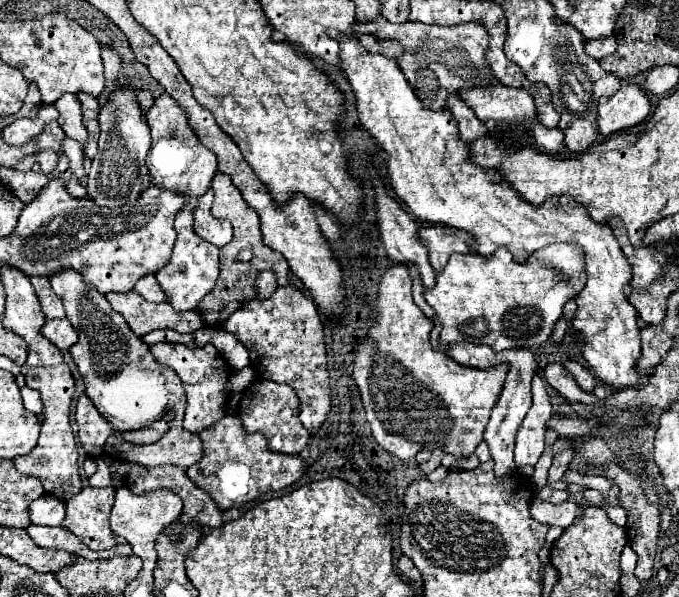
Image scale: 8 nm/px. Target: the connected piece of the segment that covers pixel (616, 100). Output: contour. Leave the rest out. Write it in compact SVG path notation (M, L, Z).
M622 85L612 97L598 101L598 131L612 135L642 123L650 113L650 99L638 85Z

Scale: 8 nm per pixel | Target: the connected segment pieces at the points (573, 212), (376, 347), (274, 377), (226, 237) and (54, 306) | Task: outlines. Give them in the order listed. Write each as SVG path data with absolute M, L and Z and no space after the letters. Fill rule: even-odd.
M330 31L332 39L340 41L340 67L346 73L352 91L358 99L360 123L370 131L370 135L382 145L388 153L388 175L392 179L392 187L398 197L410 207L410 211L424 223L440 223L446 227L462 229L474 235L474 249L480 255L494 255L498 247L506 247L516 263L524 263L535 251L553 243L578 243L586 249L586 275L588 283L582 293L576 295L576 315L572 317L572 327L582 335L582 355L586 363L592 367L596 377L606 383L618 387L638 385L640 375L636 373L636 361L640 357L640 331L636 325L636 311L626 299L626 291L632 279L632 267L622 253L612 229L606 223L596 223L588 217L586 209L580 207L572 197L550 197L542 207L534 207L524 201L512 187L504 185L500 177L492 177L492 171L482 169L472 163L470 147L458 135L458 123L448 109L432 111L428 109L412 91L408 81L404 79L398 63L394 59L386 59L380 53L370 53L362 47L362 43L348 33Z
M392 265L386 269L378 287L374 311L378 311L376 325L370 327L370 335L358 345L354 379L360 389L366 419L378 445L398 459L414 459L414 455L422 449L440 447L454 457L472 455L482 441L484 421L490 419L490 411L504 387L508 367L502 363L492 369L472 369L458 365L442 351L434 351L430 342L434 323L418 309L412 299L412 279L406 265Z
M294 285L278 287L276 293L266 301L248 301L244 303L230 319L224 323L224 329L234 333L240 343L248 349L252 367L260 373L262 379L274 383L290 385L302 407L300 421L310 431L316 433L330 411L330 385L326 369L326 347L324 347L324 325L316 311L312 299L308 299ZM256 321L262 321L256 327Z
M210 189L202 195L202 199L198 199L198 207L194 207L194 231L202 239L218 247L224 247L226 243L232 241L232 227L228 221L212 217L210 213L212 199L214 199L214 193Z
M32 277L30 281L32 281L34 291L36 291L38 299L40 299L40 305L42 305L44 315L48 319L60 319L60 317L64 317L64 305L58 299L58 295L54 295L48 277Z

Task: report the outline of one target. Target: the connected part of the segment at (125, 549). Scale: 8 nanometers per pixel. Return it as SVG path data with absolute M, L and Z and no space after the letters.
M30 525L28 533L32 535L32 539L48 549L64 549L77 556L82 556L88 560L101 560L112 557L126 557L132 555L132 547L128 543L120 543L114 549L96 552L89 549L82 541L68 531L66 527L40 527L40 525Z

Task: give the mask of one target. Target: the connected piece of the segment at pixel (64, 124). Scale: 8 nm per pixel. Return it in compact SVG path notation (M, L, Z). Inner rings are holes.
M66 93L54 105L60 111L58 123L64 129L64 133L68 137L76 139L80 145L86 145L88 133L86 133L86 127L82 125L82 115L80 115L80 103L78 103L78 99L74 95Z

